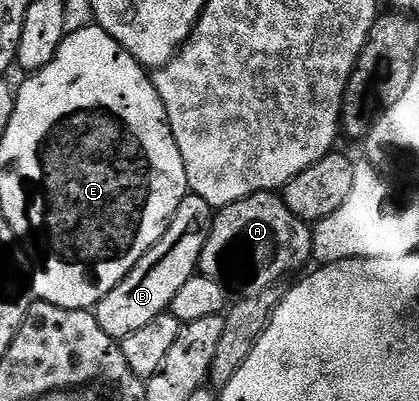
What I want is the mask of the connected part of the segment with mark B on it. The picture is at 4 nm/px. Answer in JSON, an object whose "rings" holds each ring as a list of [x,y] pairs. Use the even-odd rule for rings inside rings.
{"rings":[[[189,192],[178,203],[178,211],[174,211],[168,229],[158,239],[156,246],[106,295],[96,304],[95,315],[102,331],[106,335],[123,339],[134,335],[134,331],[146,327],[146,323],[154,323],[158,315],[169,312],[172,307],[174,295],[186,287],[191,277],[197,276],[200,267],[200,256],[206,247],[206,239],[210,239],[214,206],[206,203],[197,193]]]}

